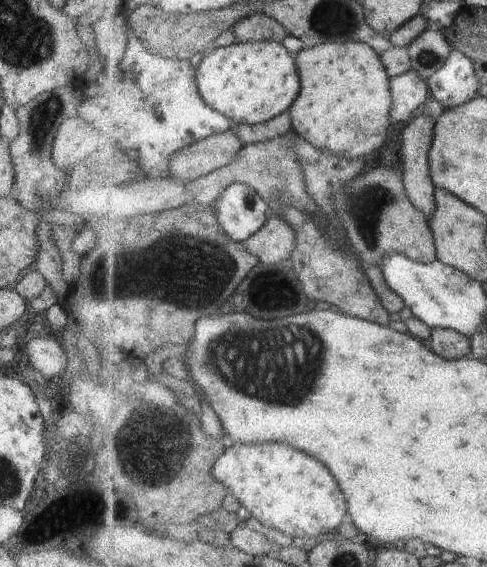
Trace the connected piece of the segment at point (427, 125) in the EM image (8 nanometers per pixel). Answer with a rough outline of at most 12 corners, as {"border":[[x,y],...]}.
{"border":[[420,110],[403,131],[408,199],[427,218],[438,204],[428,152],[434,122]]}

